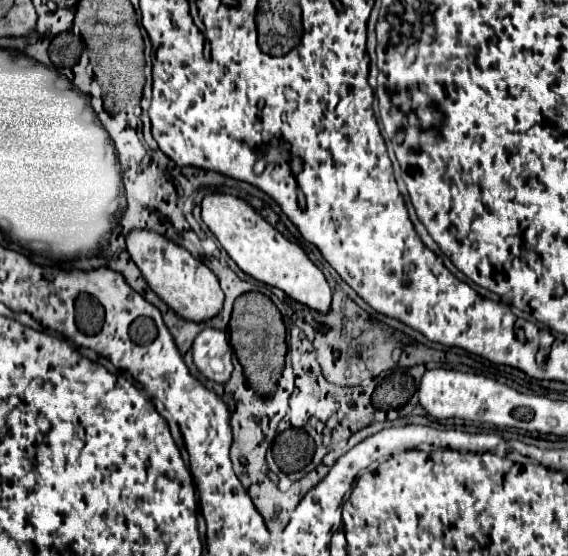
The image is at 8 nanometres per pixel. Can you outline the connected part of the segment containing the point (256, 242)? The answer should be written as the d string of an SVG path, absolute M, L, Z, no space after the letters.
M210 194L202 200L202 220L244 274L284 290L292 300L314 308L320 314L330 312L332 292L320 268L312 264L300 246L286 240L276 228L258 216L248 202L228 194Z

